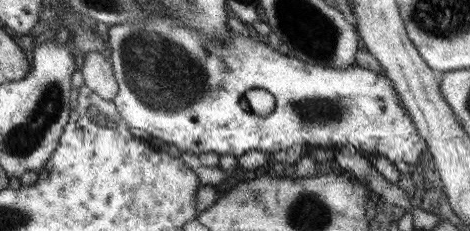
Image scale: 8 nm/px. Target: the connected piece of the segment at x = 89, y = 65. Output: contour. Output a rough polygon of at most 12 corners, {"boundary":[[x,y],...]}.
{"boundary":[[90,51],[79,72],[102,100],[118,92],[108,54]]}

